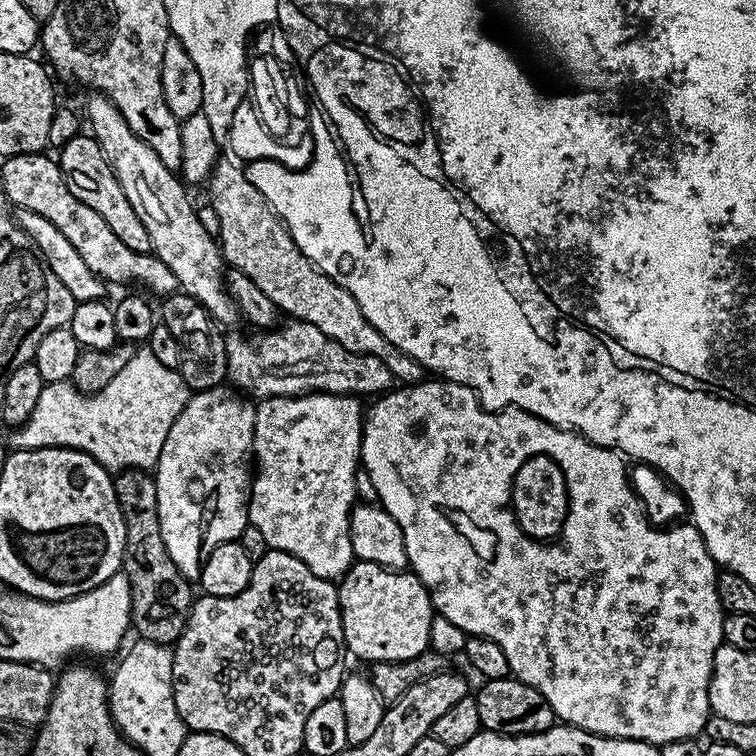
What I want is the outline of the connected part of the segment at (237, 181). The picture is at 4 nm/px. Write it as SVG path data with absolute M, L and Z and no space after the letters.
M217 159L212 173L208 175L207 203L218 214L220 230L218 243L221 253L235 271L246 274L276 304L285 317L301 320L310 326L318 326L322 334L334 338L338 346L346 346L354 354L366 354L382 358L392 372L393 381L401 385L418 384L425 379L426 370L417 360L412 360L402 350L398 350L362 314L358 302L338 282L334 282L325 272L315 268L298 250L288 227L266 199L250 182L248 172L235 164L235 159Z

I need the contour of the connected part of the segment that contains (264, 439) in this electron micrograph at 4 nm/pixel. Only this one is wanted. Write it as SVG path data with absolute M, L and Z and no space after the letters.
M319 390L309 391L307 394L272 394L269 400L255 405L256 425L254 426L254 438L252 439L252 450L254 453L254 479L252 490L248 498L248 518L251 524L262 530L262 538L266 538L269 549L278 552L288 552L294 558L298 558L311 572L318 574L323 580L335 581L343 577L344 573L352 567L354 557L352 554L352 543L350 542L350 518L352 510L357 503L356 497L356 468L361 467L360 462L360 440L364 436L364 425L362 423L361 401L349 394L346 396L335 396L332 392L321 392Z

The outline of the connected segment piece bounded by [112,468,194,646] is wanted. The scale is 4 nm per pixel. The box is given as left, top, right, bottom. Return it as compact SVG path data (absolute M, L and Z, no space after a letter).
M126 468L115 473L112 485L122 510L122 522L128 528L122 574L130 582L131 627L141 640L175 645L194 603L193 585L181 574L178 566L174 566L174 558L166 554L166 542L162 542L158 518L156 477L143 468Z

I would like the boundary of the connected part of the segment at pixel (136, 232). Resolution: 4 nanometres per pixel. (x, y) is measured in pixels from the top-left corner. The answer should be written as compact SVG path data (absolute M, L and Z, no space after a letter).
M81 134L70 138L66 146L59 149L58 163L60 172L64 176L66 186L78 202L86 202L94 214L99 214L102 222L114 230L114 234L124 245L130 246L130 250L135 252L152 252L150 234L146 234L146 226L142 226L142 218L134 214L134 206L130 206L130 198L126 198L126 190L118 182L110 162L102 154L95 136L91 134Z

